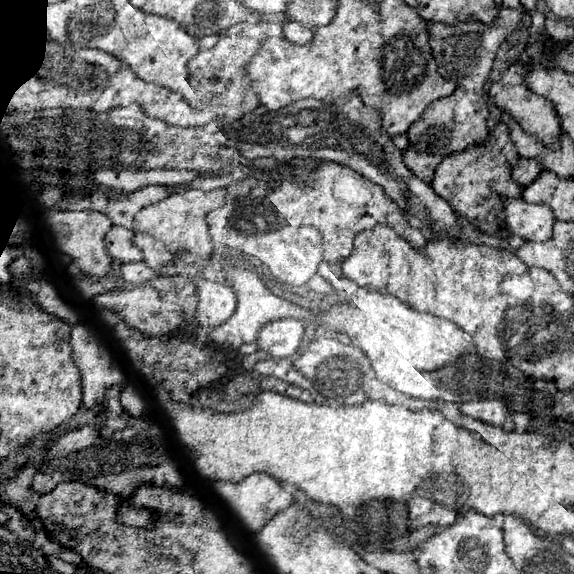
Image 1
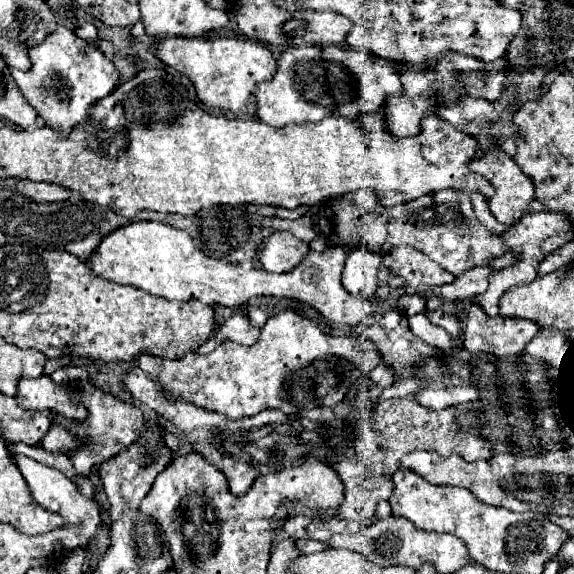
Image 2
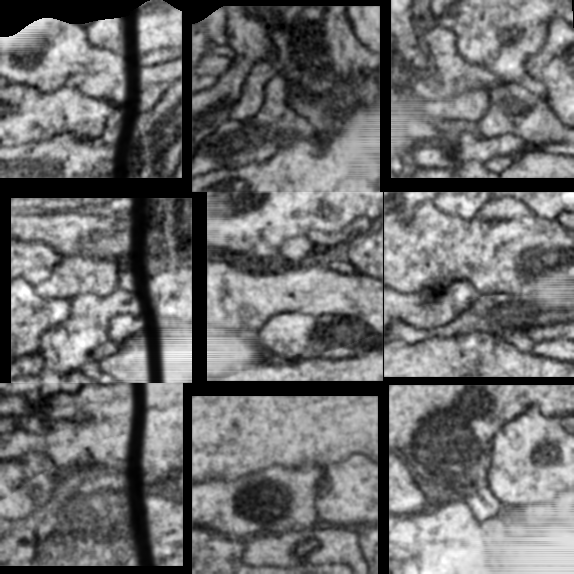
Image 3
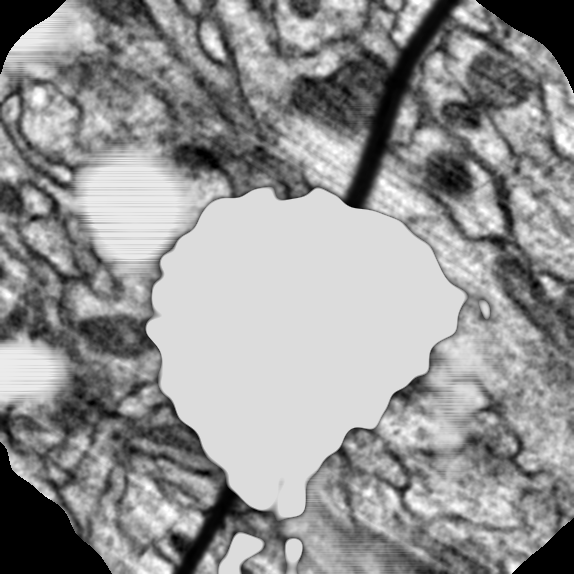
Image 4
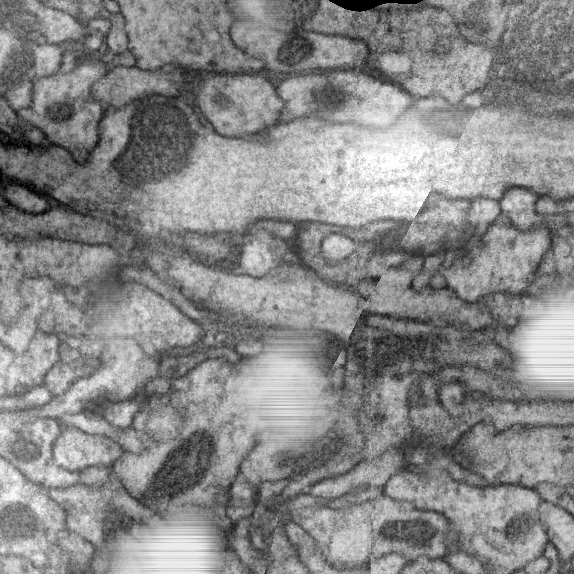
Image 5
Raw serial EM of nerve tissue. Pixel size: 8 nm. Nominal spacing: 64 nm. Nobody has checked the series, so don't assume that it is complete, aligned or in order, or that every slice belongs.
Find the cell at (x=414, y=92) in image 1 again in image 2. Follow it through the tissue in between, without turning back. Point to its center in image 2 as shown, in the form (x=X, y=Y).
(x=221, y=539)

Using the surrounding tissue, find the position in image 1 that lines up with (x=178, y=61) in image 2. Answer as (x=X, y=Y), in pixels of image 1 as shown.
(x=344, y=556)

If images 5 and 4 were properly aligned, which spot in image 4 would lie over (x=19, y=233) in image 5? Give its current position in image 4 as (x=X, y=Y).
(x=182, y=57)

